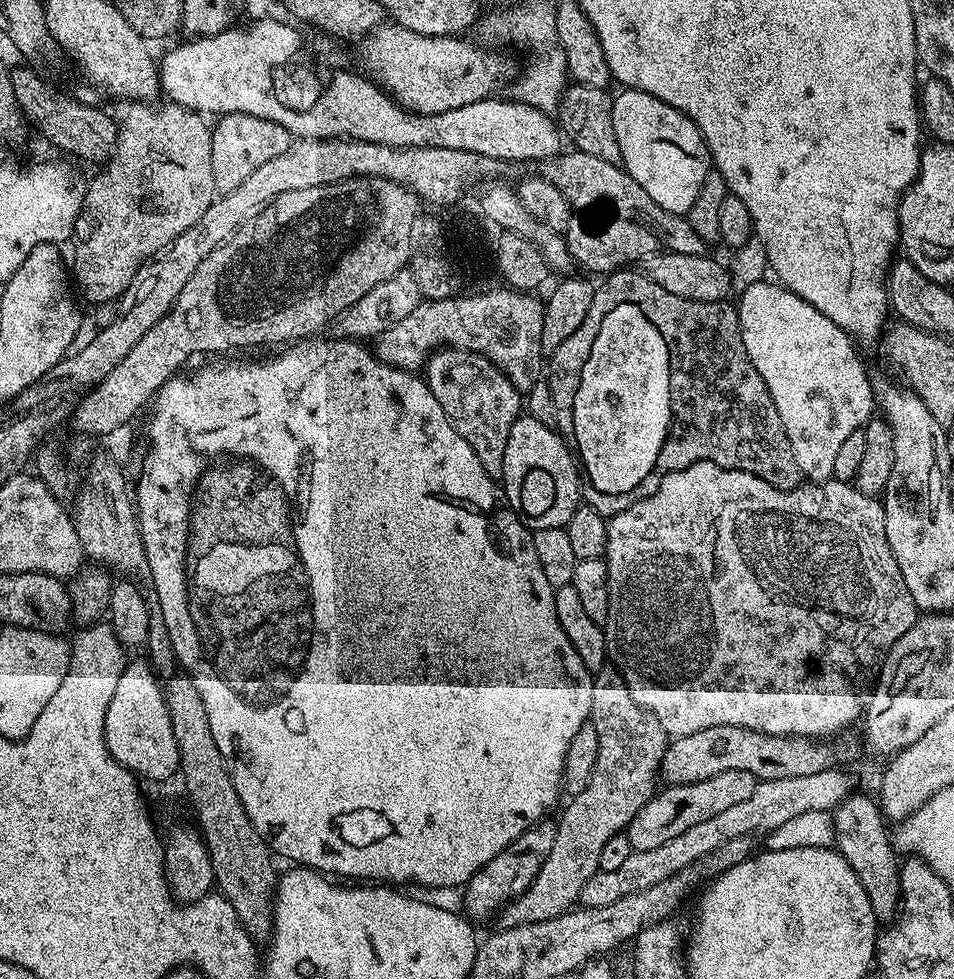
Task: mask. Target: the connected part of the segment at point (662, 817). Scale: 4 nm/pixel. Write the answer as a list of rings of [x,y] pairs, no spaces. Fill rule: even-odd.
[[[726,770],[722,774],[714,774],[714,778],[706,778],[706,782],[673,784],[657,791],[656,795],[651,796],[646,802],[646,806],[642,806],[638,814],[634,814],[627,826],[632,851],[655,850],[662,843],[670,842],[670,838],[686,834],[690,826],[695,826],[698,822],[703,822],[706,818],[745,801],[753,793],[756,784],[756,776],[746,770]]]

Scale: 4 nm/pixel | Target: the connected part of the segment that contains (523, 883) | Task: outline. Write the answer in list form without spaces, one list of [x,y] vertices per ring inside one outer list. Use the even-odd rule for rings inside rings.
[[[541,822],[523,832],[514,842],[510,842],[510,846],[506,846],[506,850],[502,850],[502,854],[490,858],[490,862],[486,862],[486,866],[482,866],[482,870],[478,870],[468,879],[468,883],[463,885],[463,915],[472,922],[488,920],[492,915],[493,919],[516,897],[521,896],[532,885],[534,878],[538,878],[538,870],[542,870],[542,862],[546,862],[550,849],[554,847],[555,833],[555,823]]]

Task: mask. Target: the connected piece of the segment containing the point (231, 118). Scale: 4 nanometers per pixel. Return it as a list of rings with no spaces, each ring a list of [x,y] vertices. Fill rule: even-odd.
[[[231,112],[219,117],[212,128],[212,145],[210,146],[210,166],[214,174],[217,193],[223,194],[234,190],[234,186],[242,186],[258,166],[270,162],[270,158],[278,158],[278,154],[286,154],[290,150],[294,137],[286,126],[278,126],[278,122],[270,122],[266,118],[254,118],[254,114]]]

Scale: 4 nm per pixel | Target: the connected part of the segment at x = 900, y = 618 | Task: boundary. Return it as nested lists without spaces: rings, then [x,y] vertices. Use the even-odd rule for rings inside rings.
[[[703,460],[697,464],[691,464],[689,468],[683,468],[677,472],[666,474],[662,482],[646,498],[634,502],[626,510],[616,513],[608,520],[608,537],[606,538],[606,550],[603,557],[604,565],[608,568],[608,589],[610,590],[610,614],[606,614],[606,622],[602,625],[604,629],[604,641],[608,647],[608,660],[614,665],[617,672],[624,677],[624,684],[630,690],[634,702],[642,710],[654,714],[662,726],[662,730],[668,733],[669,737],[685,736],[695,734],[697,730],[706,730],[709,726],[736,726],[745,728],[751,732],[765,732],[771,736],[810,736],[813,738],[832,738],[843,733],[852,723],[859,721],[866,711],[868,697],[874,687],[874,681],[884,663],[884,657],[914,626],[918,618],[918,609],[910,590],[906,590],[906,582],[902,578],[902,570],[894,558],[894,550],[890,550],[890,542],[886,538],[886,522],[884,521],[884,506],[877,497],[867,496],[858,491],[851,483],[844,483],[835,479],[823,482],[804,482],[798,488],[790,490],[778,490],[770,482],[758,478],[754,474],[746,474],[742,470],[723,468],[709,460]]]

